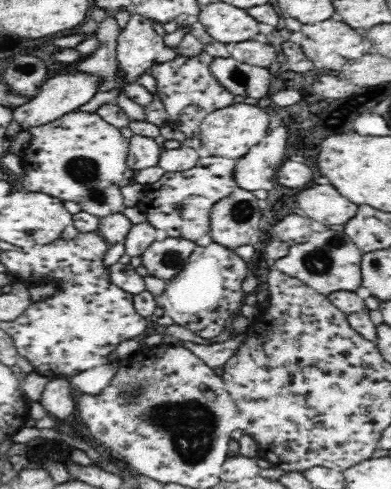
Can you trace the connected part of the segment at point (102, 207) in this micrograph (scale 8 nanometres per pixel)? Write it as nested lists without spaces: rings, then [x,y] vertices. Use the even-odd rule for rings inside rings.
[[[72,111],[64,114],[58,120],[49,122],[42,126],[35,126],[29,130],[32,141],[19,158],[26,169],[25,176],[20,177],[23,190],[28,192],[43,192],[50,196],[59,198],[61,201],[74,201],[81,206],[81,210],[94,215],[99,219],[123,212],[125,205],[120,186],[114,184],[114,180],[108,180],[104,176],[104,168],[118,166],[116,168],[118,178],[127,169],[127,158],[129,155],[129,139],[122,135],[119,128],[106,122],[97,112],[86,113],[84,111]]]

